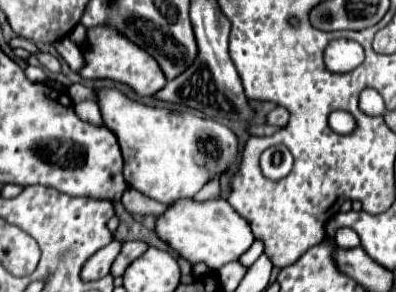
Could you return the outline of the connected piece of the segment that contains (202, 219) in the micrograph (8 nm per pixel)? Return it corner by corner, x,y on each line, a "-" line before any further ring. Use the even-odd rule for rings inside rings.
181,199
179,203
173,203
161,217
157,217
155,231
189,263
203,261
213,271
221,269
231,261
237,261
255,241
249,223
239,213
235,213
235,209
231,209
231,205
225,199
205,203

